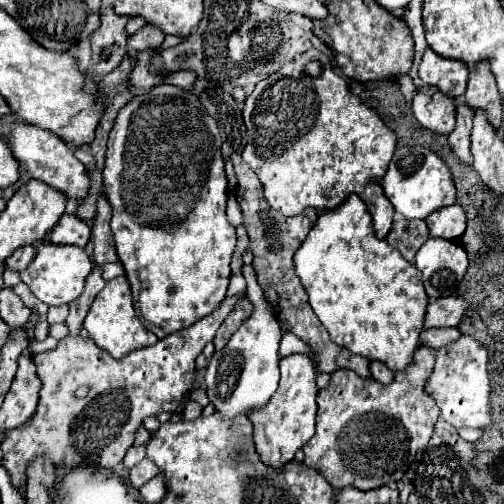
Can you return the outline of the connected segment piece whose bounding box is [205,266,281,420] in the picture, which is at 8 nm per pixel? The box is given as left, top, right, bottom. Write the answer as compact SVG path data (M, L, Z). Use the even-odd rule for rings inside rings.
M243 266L241 274L247 280L247 298L253 302L255 312L231 336L227 346L211 356L205 372L209 402L215 406L215 412L225 420L263 408L271 400L279 384L279 340L281 340L279 322L273 310L265 306L261 286L255 280L253 268Z

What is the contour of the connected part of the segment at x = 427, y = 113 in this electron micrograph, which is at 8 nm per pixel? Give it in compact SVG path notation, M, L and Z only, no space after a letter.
M419 92L413 98L413 114L423 128L429 128L437 134L449 134L455 128L455 100L445 98L441 92Z

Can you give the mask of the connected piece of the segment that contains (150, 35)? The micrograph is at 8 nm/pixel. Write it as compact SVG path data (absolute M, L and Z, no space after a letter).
M143 26L141 30L137 30L133 36L129 36L129 48L135 52L143 52L147 48L157 48L163 44L165 34L161 34L161 30L157 30L155 26Z

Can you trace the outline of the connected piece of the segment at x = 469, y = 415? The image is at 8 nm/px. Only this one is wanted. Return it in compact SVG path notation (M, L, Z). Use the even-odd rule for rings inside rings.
M461 336L457 342L443 346L437 352L433 374L427 382L427 394L437 402L441 418L455 428L487 428L493 424L491 382L489 382L489 352L471 336Z

